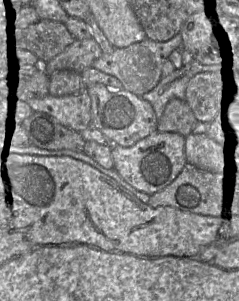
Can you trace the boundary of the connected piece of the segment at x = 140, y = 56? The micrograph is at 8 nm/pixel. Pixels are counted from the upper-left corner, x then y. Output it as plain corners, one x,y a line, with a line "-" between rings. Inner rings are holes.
181,34
168,42
156,42
146,39
126,48
116,48
111,54
103,54
93,63
93,67
116,77
122,83
124,90
142,97
158,86
163,78
163,66
167,61
170,61
171,54
183,49
184,43

